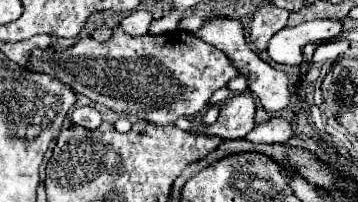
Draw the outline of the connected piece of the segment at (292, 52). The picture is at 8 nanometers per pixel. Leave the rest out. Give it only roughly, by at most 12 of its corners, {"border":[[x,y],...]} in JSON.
{"border":[[322,18],[282,28],[268,42],[278,64],[298,66],[302,48],[332,40],[342,22]]}

